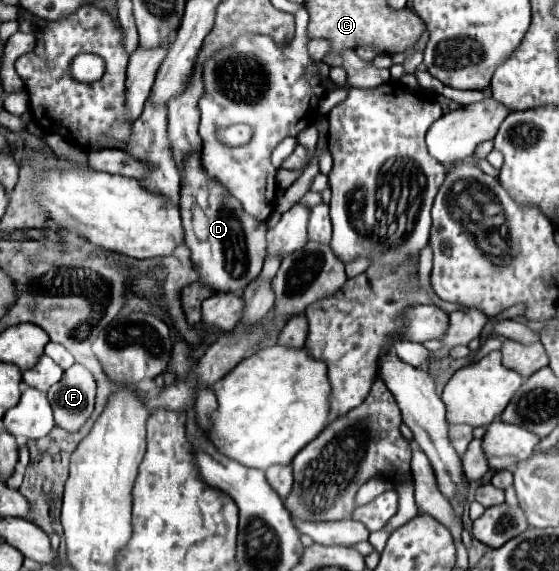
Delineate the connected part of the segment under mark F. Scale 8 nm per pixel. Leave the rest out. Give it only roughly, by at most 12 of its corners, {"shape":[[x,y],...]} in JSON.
{"shape":[[72,365],[50,387],[54,421],[78,431],[94,411],[96,383]]}

